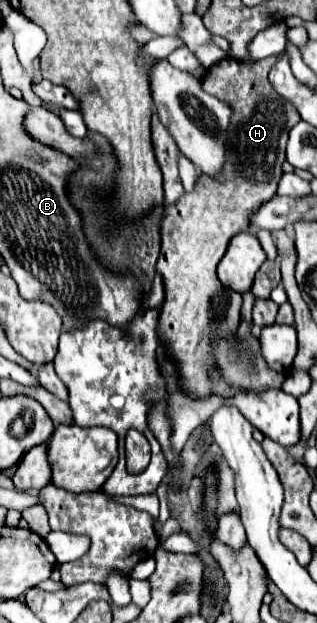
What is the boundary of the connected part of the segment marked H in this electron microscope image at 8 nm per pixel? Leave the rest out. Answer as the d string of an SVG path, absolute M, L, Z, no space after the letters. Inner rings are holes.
M225 57L221 59L217 65L209 67L207 73L203 75L203 81L201 81L201 89L207 91L209 95L215 95L217 99L223 99L225 103L229 103L229 107L233 109L233 115L231 115L231 123L229 123L229 129L227 129L227 143L225 143L225 165L221 169L221 173L217 177L211 177L211 175L201 175L193 187L191 193L183 193L179 197L177 203L173 205L165 205L165 211L163 211L163 219L161 219L161 255L159 255L159 261L157 261L157 271L163 275L163 281L165 281L165 303L163 303L163 309L161 309L161 315L159 315L159 323L157 323L157 335L159 339L163 341L163 345L169 349L169 353L175 357L177 361L177 367L181 371L181 379L177 381L179 383L179 389L183 391L183 395L187 397L193 397L197 395L197 399L207 399L211 395L211 381L209 381L209 371L215 369L215 363L213 363L213 349L211 349L211 343L233 333L237 329L237 323L241 319L241 295L237 295L235 291L227 289L221 285L221 281L217 279L217 265L221 261L221 257L225 255L225 249L227 249L227 243L229 239L235 235L235 233L241 233L241 231L247 231L249 229L249 223L251 223L251 215L253 211L257 211L257 207L261 207L263 203L267 203L275 191L277 191L277 183L283 175L281 171L281 165L285 161L285 145L287 145L287 133L289 129L301 119L297 109L293 109L293 105L289 101L285 101L281 95L277 95L267 79L267 73L269 69L273 67L273 63L277 61L277 57L267 57L267 59L261 59L257 63L243 63L243 61L237 61L237 59L231 59L231 57Z

